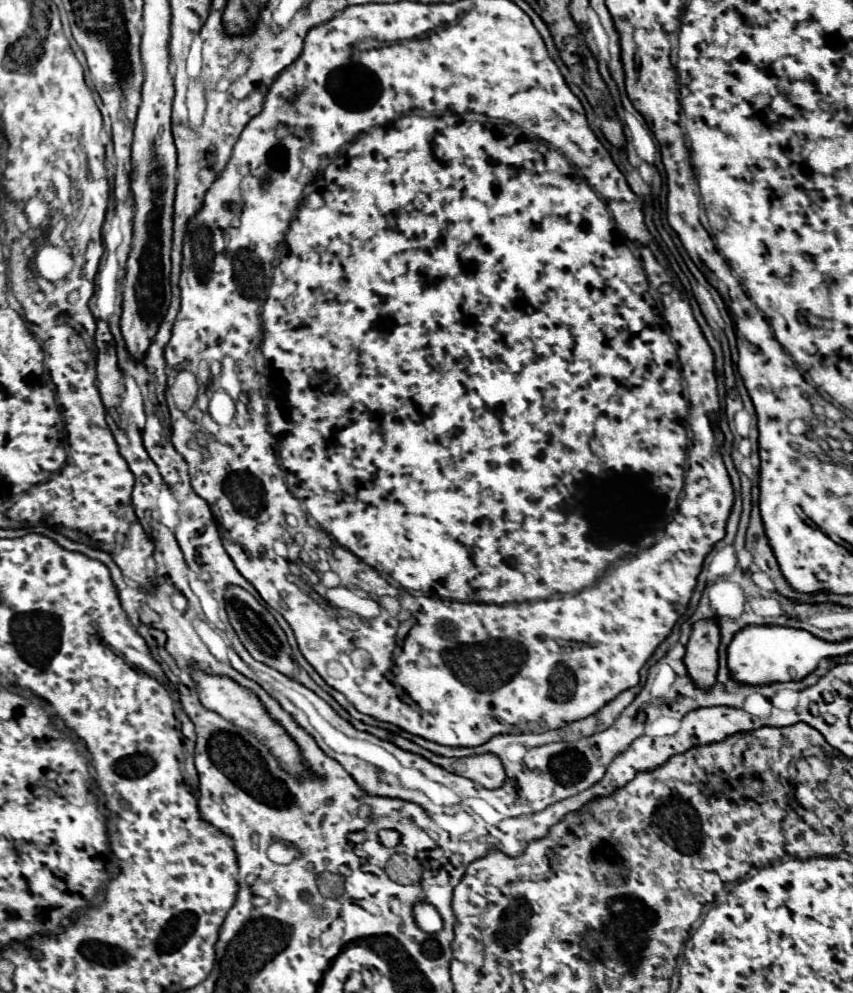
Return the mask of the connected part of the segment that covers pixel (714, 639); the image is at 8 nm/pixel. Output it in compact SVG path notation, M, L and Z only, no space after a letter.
M701 620L693 624L693 632L687 642L685 668L693 684L701 690L709 690L717 676L717 648L719 626L715 620Z

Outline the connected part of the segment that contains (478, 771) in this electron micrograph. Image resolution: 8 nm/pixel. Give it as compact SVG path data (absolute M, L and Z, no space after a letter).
M395 738L395 744L401 750L409 750L413 754L419 754L425 760L429 760L453 774L469 778L489 790L495 790L497 786L503 786L503 782L505 782L503 764L495 754L479 754L479 756L467 756L467 758L443 758L443 756L435 756L435 754L419 748L417 744L403 740L403 738Z

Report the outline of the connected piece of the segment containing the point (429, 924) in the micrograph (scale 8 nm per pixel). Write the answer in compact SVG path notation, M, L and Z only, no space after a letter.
M417 904L415 910L413 910L413 914L415 914L417 926L419 926L421 930L429 932L429 934L439 932L441 926L443 926L443 920L441 920L439 912L437 912L431 904Z

